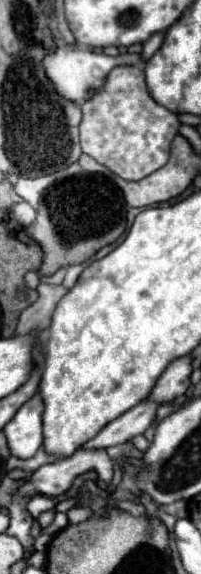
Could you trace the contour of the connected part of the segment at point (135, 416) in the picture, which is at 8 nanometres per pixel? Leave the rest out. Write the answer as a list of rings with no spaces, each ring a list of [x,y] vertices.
[[[145,399],[139,405],[131,407],[127,413],[123,413],[121,417],[113,419],[109,425],[105,425],[91,441],[87,441],[81,449],[95,449],[95,447],[113,447],[119,443],[127,443],[131,437],[145,433],[157,415],[161,403],[153,401],[153,399]]]

